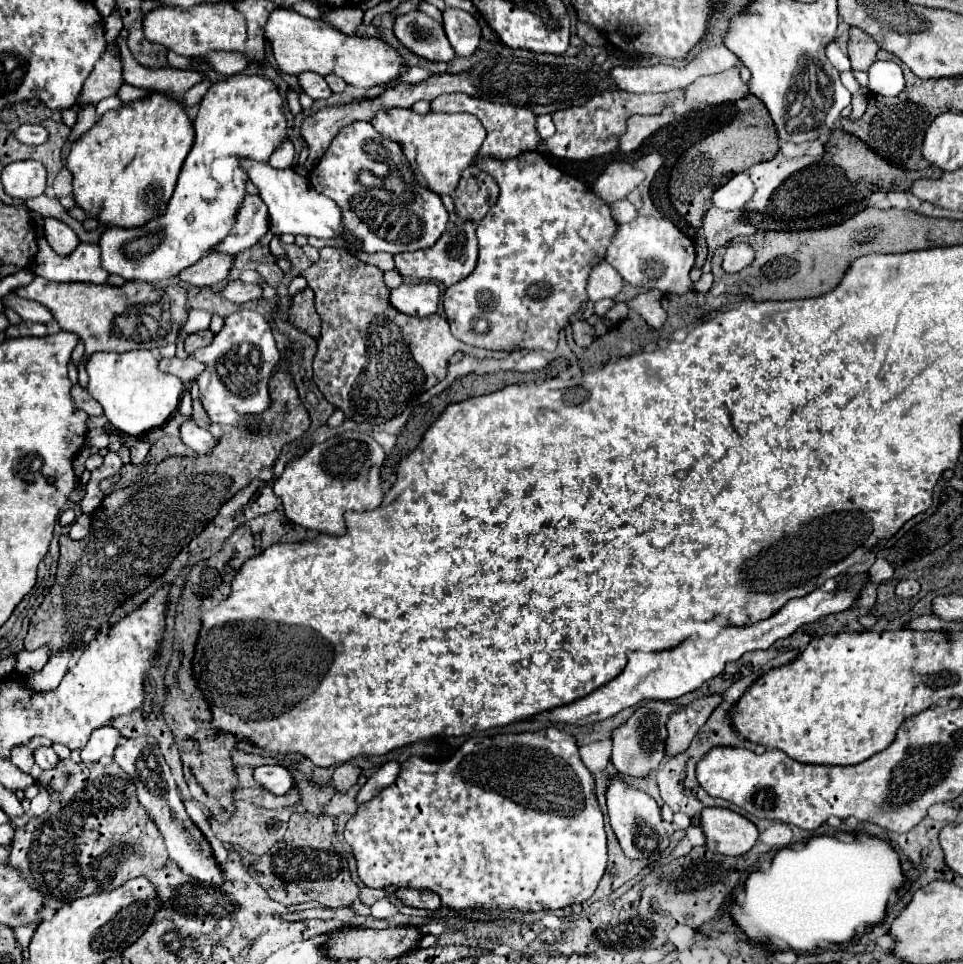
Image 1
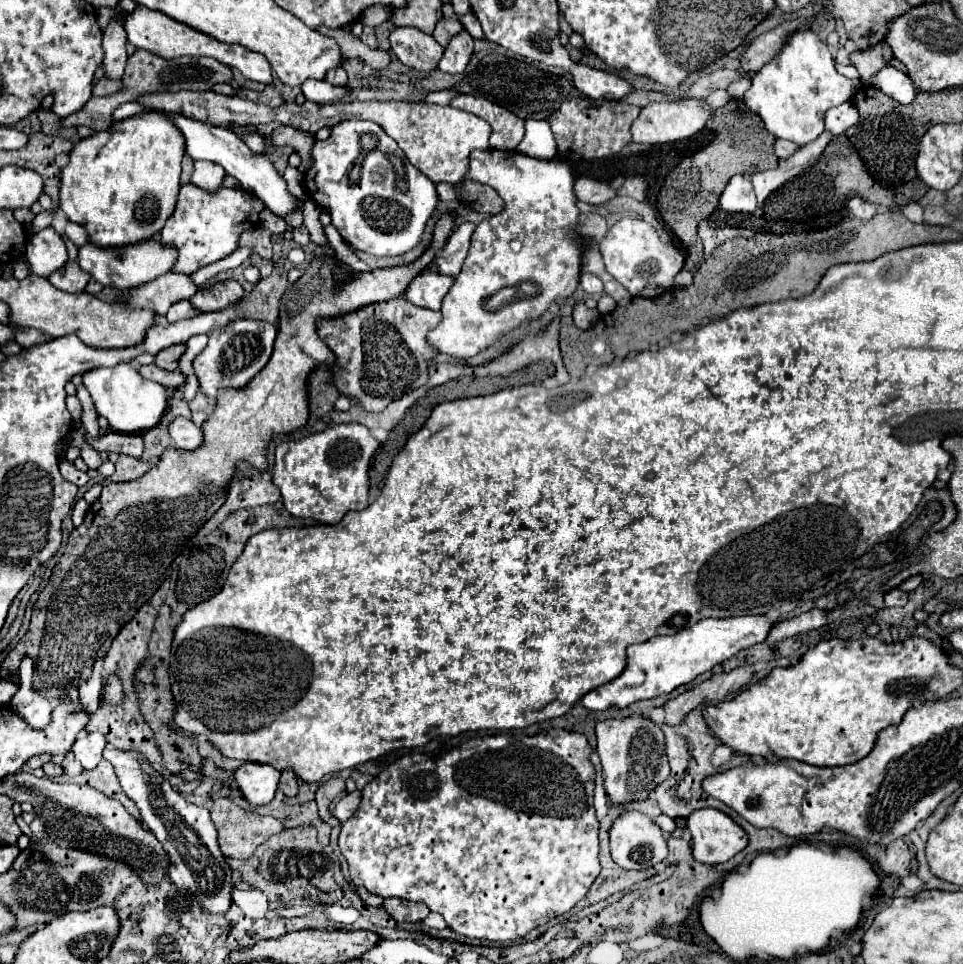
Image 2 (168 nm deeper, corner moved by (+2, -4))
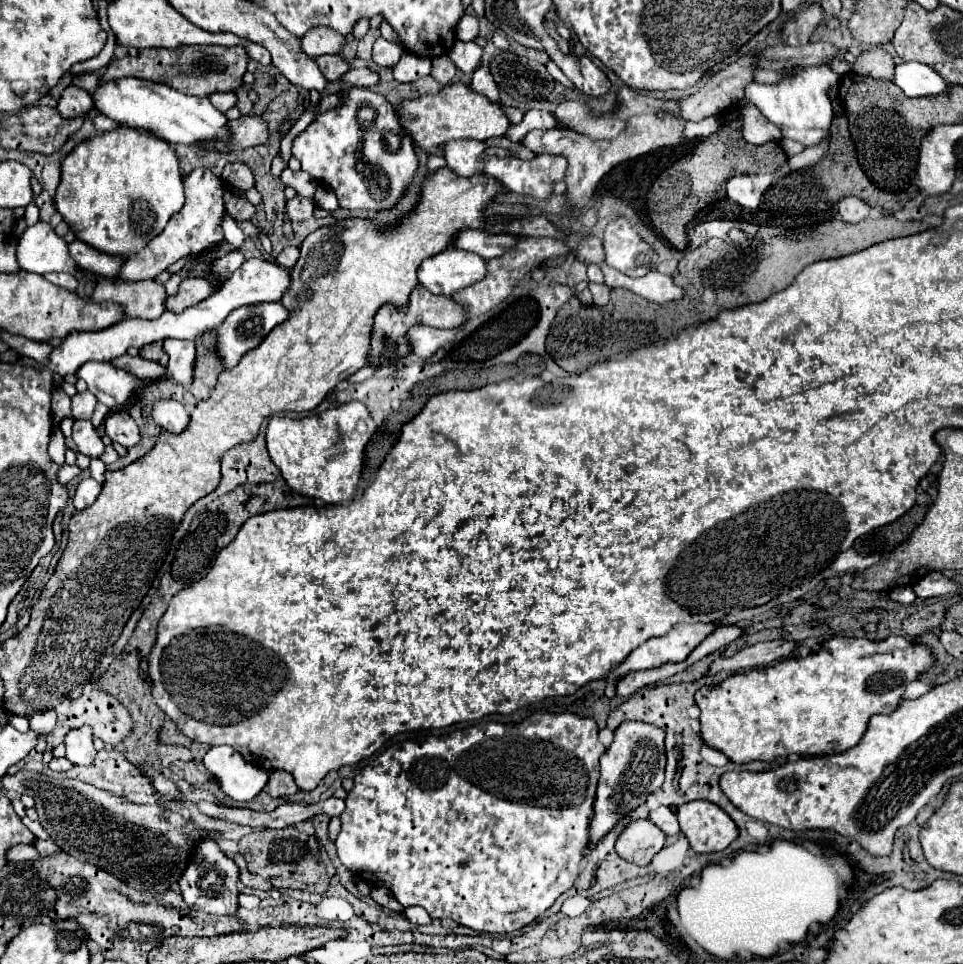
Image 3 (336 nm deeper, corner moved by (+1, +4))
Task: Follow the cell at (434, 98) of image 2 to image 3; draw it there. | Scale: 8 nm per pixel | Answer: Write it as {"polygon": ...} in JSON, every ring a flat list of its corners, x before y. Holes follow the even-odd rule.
{"polygon":[[457,40,455,46,449,52,449,56,453,56,455,66,459,70,463,70,463,72,473,72,477,62,479,62,479,58,481,58,481,54,483,54,483,48,479,44,461,42,461,40]]}

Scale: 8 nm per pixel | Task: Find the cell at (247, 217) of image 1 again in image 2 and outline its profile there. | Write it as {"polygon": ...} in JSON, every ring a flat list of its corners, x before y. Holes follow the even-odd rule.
{"polygon":[[184,184,180,188,176,210,172,218,168,218,164,230,160,232,160,240,164,244,178,248,178,262,172,270,192,274,202,266,208,266,216,260,230,256,238,248,238,240,242,232,260,224,260,214,264,204,246,190,240,188,220,188,214,194,208,194,194,184]]}

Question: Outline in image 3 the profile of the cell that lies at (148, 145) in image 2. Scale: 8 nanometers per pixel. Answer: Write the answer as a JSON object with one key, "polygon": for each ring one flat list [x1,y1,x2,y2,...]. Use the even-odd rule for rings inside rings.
{"polygon":[[119,126,79,144,61,162,55,208,77,240,109,256,133,256,181,210,183,176,173,148,151,132]]}

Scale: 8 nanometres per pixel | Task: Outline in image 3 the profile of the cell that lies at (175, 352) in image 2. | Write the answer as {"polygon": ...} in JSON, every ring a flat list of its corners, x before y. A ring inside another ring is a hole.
{"polygon":[[151,342,149,346,143,346,139,350,139,356,145,358,145,360,153,360,153,362,157,362,161,366,165,366,165,362,169,360,167,354,165,354,165,350,163,350,163,344,161,342]]}

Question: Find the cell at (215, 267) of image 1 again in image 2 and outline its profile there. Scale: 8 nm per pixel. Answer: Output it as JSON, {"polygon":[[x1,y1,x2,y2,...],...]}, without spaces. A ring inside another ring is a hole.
{"polygon":[[168,272,154,282,148,282,144,286,138,286,132,290,132,296,126,300,126,304,132,304,136,308,148,308,156,314,166,314,168,308,178,300,190,300,192,294,196,294,198,286,190,278,190,274,180,272]]}

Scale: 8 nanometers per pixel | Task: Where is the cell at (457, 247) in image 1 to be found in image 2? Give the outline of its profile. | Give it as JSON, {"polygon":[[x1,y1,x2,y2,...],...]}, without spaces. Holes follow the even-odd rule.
{"polygon":[[464,222,450,234,446,246,436,256,436,266,438,266,440,274,444,274,444,276,458,276,460,274,464,258,468,256,470,236,472,236,474,228,476,228,476,224]]}

